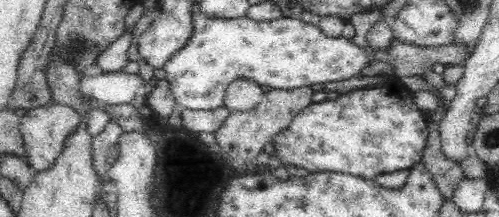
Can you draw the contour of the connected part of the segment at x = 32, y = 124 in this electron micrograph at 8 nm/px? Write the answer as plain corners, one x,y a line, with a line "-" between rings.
49,103
33,107
20,118
20,131
23,139
23,152
26,163
33,172
49,170
57,161
59,154
66,146
67,138
75,133
81,122
81,113
74,106
65,103

